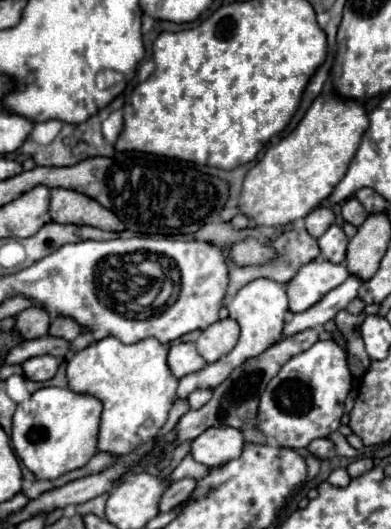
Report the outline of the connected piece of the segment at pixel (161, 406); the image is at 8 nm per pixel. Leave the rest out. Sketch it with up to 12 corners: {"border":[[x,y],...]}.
{"border":[[106,337],[67,362],[102,401],[98,449],[156,439],[176,401],[168,347]]}

